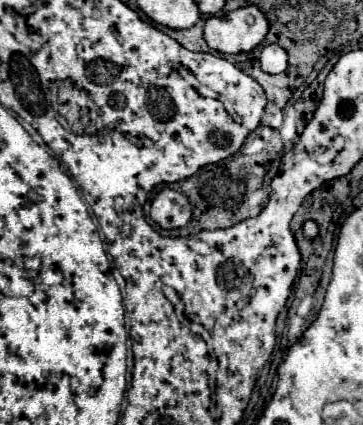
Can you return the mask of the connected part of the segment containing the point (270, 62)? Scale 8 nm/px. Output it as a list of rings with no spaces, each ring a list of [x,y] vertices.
[[[277,44],[265,46],[261,50],[259,62],[261,62],[261,70],[263,72],[267,72],[267,74],[281,74],[281,72],[287,70],[287,52],[281,46],[277,46]]]

